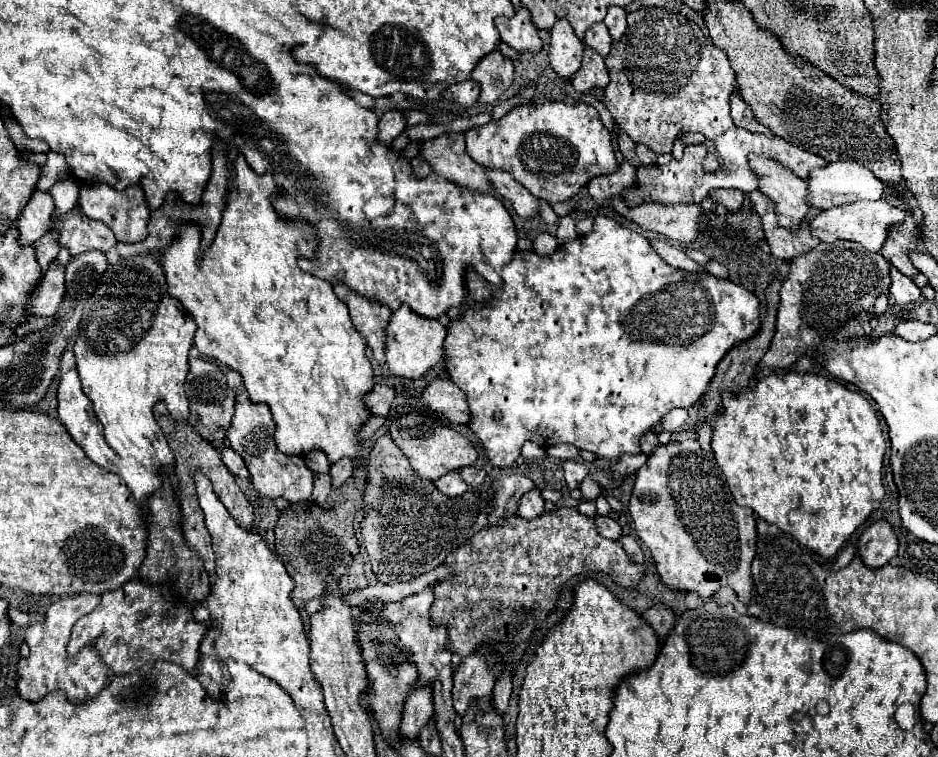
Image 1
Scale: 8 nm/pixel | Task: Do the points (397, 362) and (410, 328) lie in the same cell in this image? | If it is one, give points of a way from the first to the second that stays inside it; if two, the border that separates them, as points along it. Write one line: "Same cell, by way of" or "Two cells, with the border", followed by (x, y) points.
Same cell, by way of (401, 366), (420, 334)

